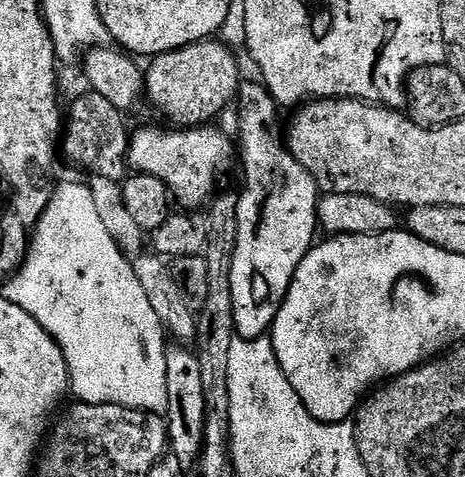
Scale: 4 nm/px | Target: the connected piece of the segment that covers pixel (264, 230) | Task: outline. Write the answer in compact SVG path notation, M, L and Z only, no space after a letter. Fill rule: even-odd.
M249 80L242 81L241 89L237 91L236 101L241 102L241 142L239 138L239 158L245 161L245 191L240 191L237 200L237 239L235 240L235 260L231 264L231 300L235 304L235 328L237 329L236 337L239 338L264 338L273 329L273 321L287 296L287 292L293 283L295 272L299 264L307 256L307 252L312 250L315 245L315 239L319 234L317 208L319 201L319 191L317 181L310 176L309 171L305 169L302 162L298 162L295 155L290 152L286 139L277 131L277 113L279 107L277 101L269 94L269 90L260 81Z

